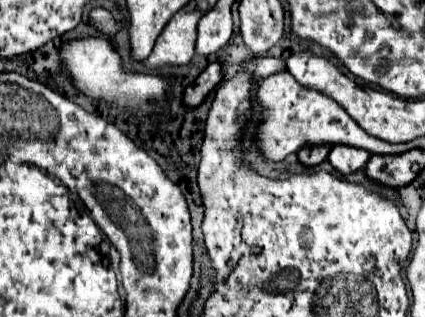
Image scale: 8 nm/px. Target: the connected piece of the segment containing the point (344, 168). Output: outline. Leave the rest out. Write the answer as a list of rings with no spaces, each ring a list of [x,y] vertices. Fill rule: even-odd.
[[[335,145],[329,153],[329,161],[331,165],[341,173],[341,175],[349,175],[353,171],[357,171],[359,167],[363,167],[369,161],[369,153],[365,153],[365,149],[359,147],[351,147],[351,145]]]

